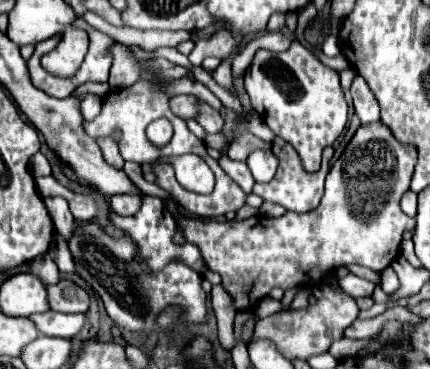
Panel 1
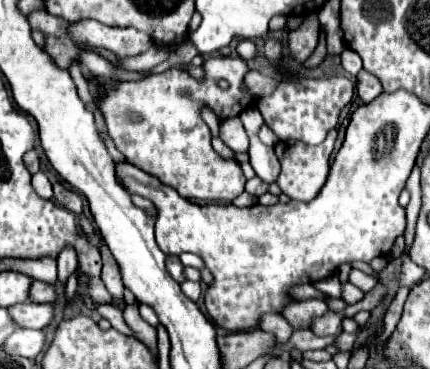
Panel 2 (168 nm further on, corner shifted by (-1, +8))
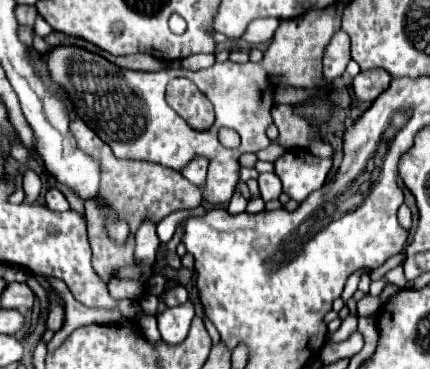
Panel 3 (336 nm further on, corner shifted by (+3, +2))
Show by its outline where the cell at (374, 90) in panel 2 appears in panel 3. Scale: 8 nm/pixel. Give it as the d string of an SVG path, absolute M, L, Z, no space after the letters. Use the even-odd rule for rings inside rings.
M386 70L360 72L352 82L352 92L362 102L374 102L390 86L390 80L392 78Z

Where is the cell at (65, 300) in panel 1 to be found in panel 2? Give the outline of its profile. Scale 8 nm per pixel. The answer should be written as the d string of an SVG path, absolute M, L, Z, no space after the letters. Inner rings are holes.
M38 280L32 282L32 288L30 288L30 300L32 302L46 304L46 302L54 302L54 298L56 298L56 290L52 284L38 282Z

